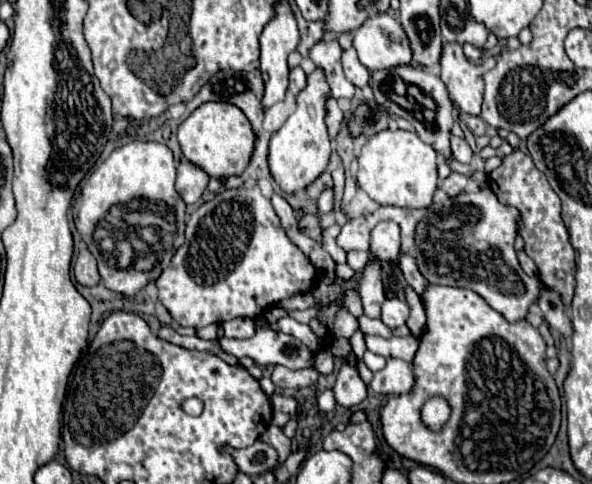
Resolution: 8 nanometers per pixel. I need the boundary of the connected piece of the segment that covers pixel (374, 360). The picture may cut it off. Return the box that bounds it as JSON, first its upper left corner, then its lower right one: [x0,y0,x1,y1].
[363,352,385,372]

